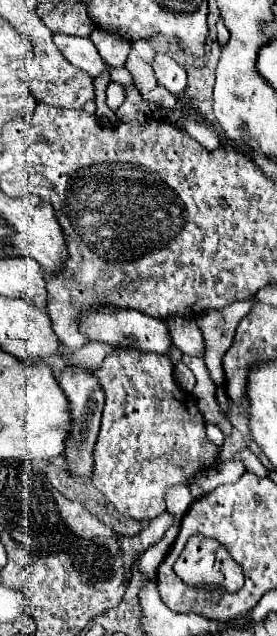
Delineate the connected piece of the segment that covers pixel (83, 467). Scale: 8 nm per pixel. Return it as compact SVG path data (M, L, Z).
M63 371L57 381L69 399L69 411L71 411L71 425L69 425L69 435L65 439L65 451L63 451L67 469L79 481L91 483L93 463L95 463L93 461L93 449L95 449L95 441L99 435L105 395L103 395L101 387L97 387L97 379L93 379L93 375L87 371Z

